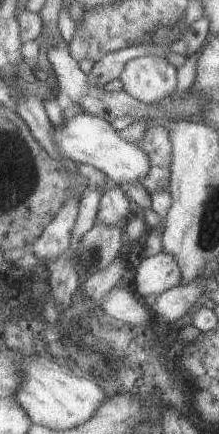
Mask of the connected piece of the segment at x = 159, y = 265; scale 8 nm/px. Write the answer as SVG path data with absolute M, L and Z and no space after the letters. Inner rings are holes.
M162 251L142 260L134 276L135 288L142 297L164 294L181 284L182 272L177 259Z

